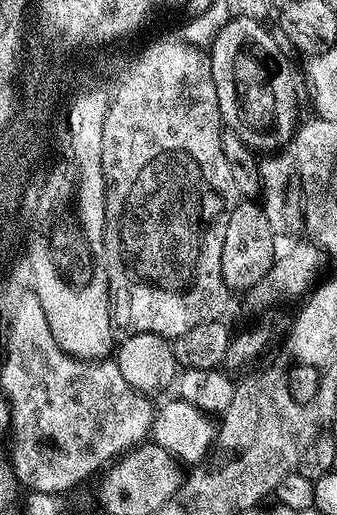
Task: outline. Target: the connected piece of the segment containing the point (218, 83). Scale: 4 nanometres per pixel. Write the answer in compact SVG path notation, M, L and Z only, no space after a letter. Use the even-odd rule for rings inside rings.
M244 16L228 19L212 39L216 40L211 44L209 59L222 123L234 132L236 138L246 144L248 148L252 150L260 148L263 151L261 153L271 154L282 149L284 147L282 144L290 145L293 133L297 128L297 121L295 122L295 76L291 73L290 62L283 57L283 52L279 49L280 41L278 39L275 41L262 28L263 26L260 21L250 20Z

